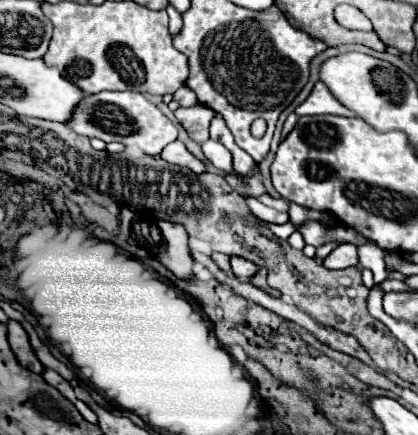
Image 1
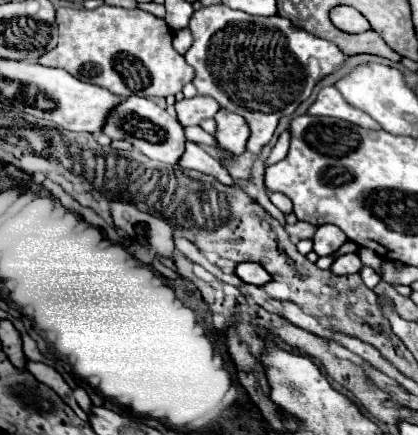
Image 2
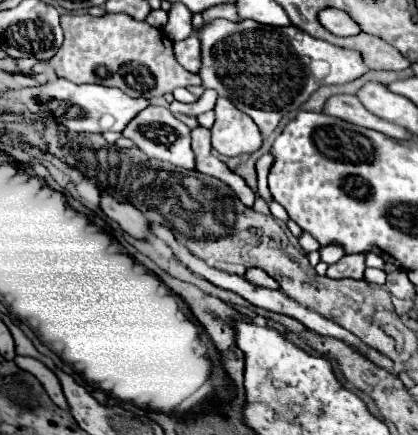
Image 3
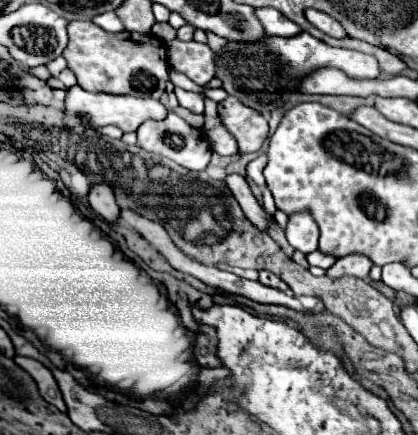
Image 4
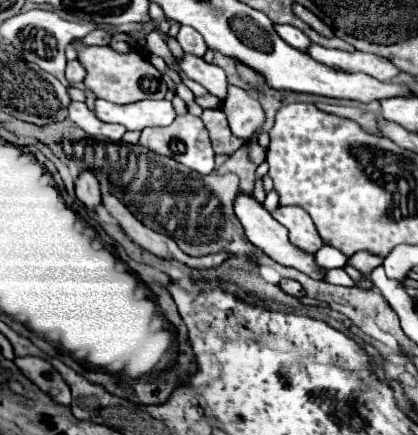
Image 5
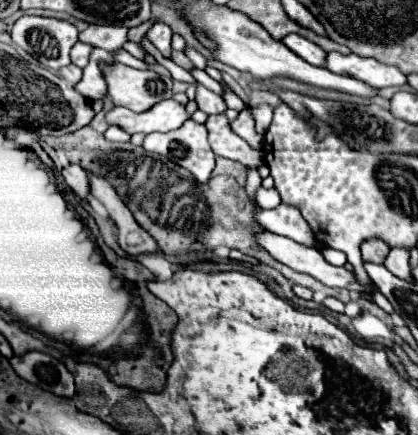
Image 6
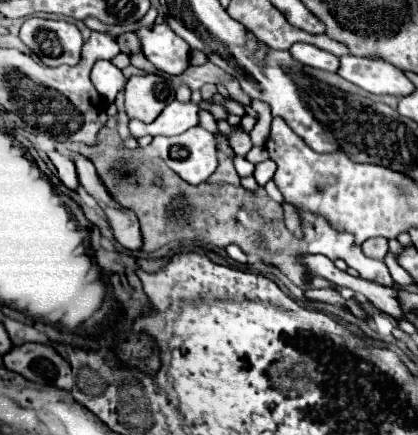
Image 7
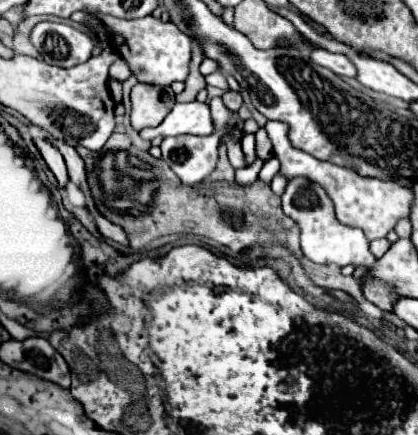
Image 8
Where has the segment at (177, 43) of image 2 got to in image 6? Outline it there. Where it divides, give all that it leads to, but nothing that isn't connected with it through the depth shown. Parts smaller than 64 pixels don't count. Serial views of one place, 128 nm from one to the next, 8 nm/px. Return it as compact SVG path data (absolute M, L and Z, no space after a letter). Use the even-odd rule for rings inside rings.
M222 84L222 98L224 98L224 102L228 104L228 108L234 108L234 110L238 110L238 112L244 108L244 102L242 102L228 86L224 86L224 84Z

